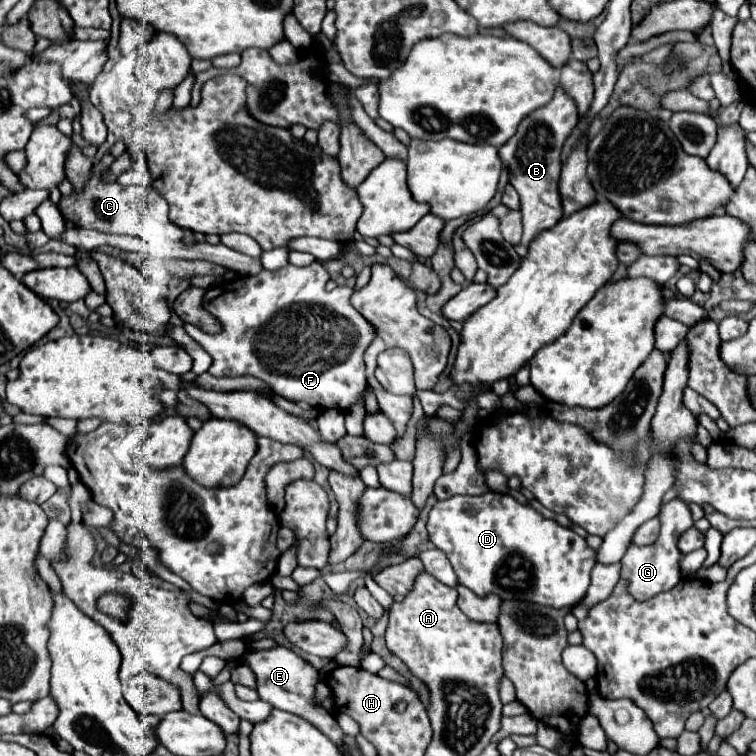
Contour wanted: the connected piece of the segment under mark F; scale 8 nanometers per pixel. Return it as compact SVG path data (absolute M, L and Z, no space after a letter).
M314 261L308 267L286 265L278 271L260 271L252 277L236 277L232 281L224 281L208 289L204 295L204 309L216 317L222 331L212 335L192 323L184 323L184 329L214 359L212 367L208 369L210 375L254 375L266 381L284 399L306 401L312 407L320 409L346 411L352 403L358 401L360 393L366 387L362 355L374 341L376 327L368 319L364 319L350 303L350 287L344 285L326 291L326 281L328 271L318 261Z

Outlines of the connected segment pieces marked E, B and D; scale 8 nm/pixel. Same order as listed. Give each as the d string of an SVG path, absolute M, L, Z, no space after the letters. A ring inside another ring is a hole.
M272 647L272 649L260 649L260 651L246 651L240 657L242 665L250 667L256 675L256 691L262 701L268 701L276 709L290 711L296 715L306 717L310 723L314 723L322 733L330 737L336 745L344 743L342 741L342 729L338 727L336 719L328 715L328 711L320 705L314 705L314 685L318 681L318 671L298 653L294 653L288 647Z
M558 87L558 93L554 93L554 99L550 105L544 105L542 109L536 109L522 121L518 127L518 133L498 149L500 159L504 167L510 173L510 183L520 195L520 213L522 213L522 225L524 225L524 235L520 245L516 245L516 251L520 257L526 255L528 243L546 227L556 225L562 215L562 197L558 191L560 183L560 171L562 171L562 161L560 161L560 151L570 137L570 131L578 125L578 111L574 101L564 93L562 87Z
M488 491L478 497L456 495L444 501L438 501L426 523L430 541L446 553L458 581L474 591L478 597L486 597L490 593L504 599L528 601L552 609L566 609L580 603L590 585L590 573L596 565L596 549L588 547L586 539L576 535L572 529L558 525L552 519L542 517L530 505L520 505L512 495L498 495Z

